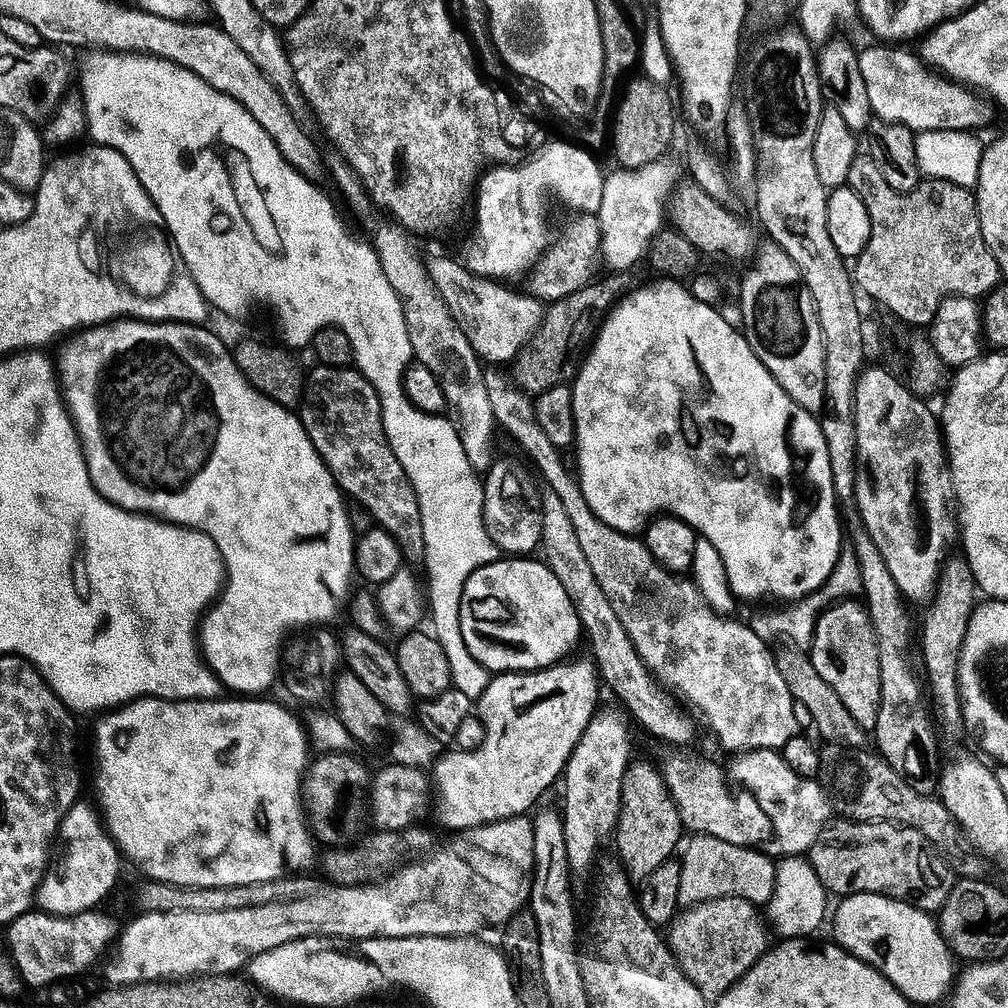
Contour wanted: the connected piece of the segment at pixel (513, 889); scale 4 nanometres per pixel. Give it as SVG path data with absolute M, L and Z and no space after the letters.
M515 816L513 820L470 828L467 832L459 833L453 840L456 841L446 845L441 852L433 851L417 859L420 860L417 864L405 863L379 884L366 884L362 888L321 887L316 896L305 901L286 901L281 904L256 906L254 909L226 910L225 913L140 914L125 932L123 929L115 945L114 955L107 961L108 980L112 983L109 985L183 982L206 976L236 974L241 971L239 968L247 969L255 957L278 946L286 946L290 942L298 942L311 936L352 941L380 937L410 939L419 936L476 938L481 935L479 932L484 932L487 928L499 929L529 907L536 864L535 826L528 816Z

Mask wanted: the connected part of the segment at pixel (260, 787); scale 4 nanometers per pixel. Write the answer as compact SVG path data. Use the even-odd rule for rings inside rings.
M145 698L142 700L134 700L131 704L122 708L109 711L107 714L101 715L100 720L96 724L96 764L100 769L96 772L96 796L100 799L98 803L99 811L102 813L105 825L115 840L116 845L120 848L121 853L125 857L128 856L145 872L149 881L160 881L166 884L175 884L180 888L218 888L230 886L248 886L250 883L268 883L282 879L286 873L300 874L316 860L316 844L317 837L314 835L309 817L306 815L306 805L304 803L304 778L308 774L310 765L310 755L308 756L308 748L310 749L310 737L306 731L305 725L300 724L300 720L288 708L283 708L280 704L268 700L272 698L228 698L232 700L224 700L225 698L217 698L214 700L157 700L155 698Z

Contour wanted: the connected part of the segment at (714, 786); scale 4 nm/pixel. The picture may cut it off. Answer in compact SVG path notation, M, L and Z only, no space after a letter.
M676 756L668 765L663 765L662 771L670 794L678 806L678 814L689 833L718 838L731 844L745 843L744 828L740 825L736 800L732 797L733 789L726 783L722 768L716 764L699 764L696 760L683 760L682 757Z

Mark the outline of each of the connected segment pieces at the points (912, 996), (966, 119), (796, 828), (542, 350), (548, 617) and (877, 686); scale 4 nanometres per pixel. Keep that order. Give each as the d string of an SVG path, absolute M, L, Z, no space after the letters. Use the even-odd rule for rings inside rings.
M878 894L846 896L837 904L840 905L835 905L830 926L839 947L881 972L914 1006L940 1004L949 999L958 979L958 961L940 932L939 923L929 913Z
M877 44L859 53L857 60L863 80L867 83L867 100L871 102L873 115L884 124L901 124L914 134L922 132L963 132L965 134L988 127L996 116L997 109L987 106L987 101L981 99L967 87L949 80L936 73L923 59L906 50L898 50L896 46Z
M771 748L741 752L733 755L731 760L732 765L726 768L730 780L732 775L731 783L741 784L760 803L761 810L772 819L776 841L770 849L771 855L776 858L807 857L812 851L814 842L818 842L818 838L833 819L832 804L828 801L829 793L825 785L794 774L794 770L786 766L783 755Z
M612 274L609 277L609 280L602 282L600 280L599 282L589 284L581 292L574 293L562 301L553 303L547 309L546 315L543 317L543 327L540 329L539 335L518 361L518 367L520 367L518 383L525 392L529 394L541 394L560 385L571 385L575 381L576 376L580 373L580 365L584 363L590 351L590 341L593 339L594 333L608 319L609 312L624 299L630 288L627 280L629 277L627 275Z
M502 558L475 571L463 588L459 622L470 654L492 674L535 672L550 668L561 663L583 635L575 606L562 583L547 563L538 562L536 558Z
M837 602L821 613L817 622L813 646L810 651L814 670L834 686L834 694L842 698L842 706L850 710L854 722L865 730L875 729L880 709L880 691L882 690L882 670L880 669L880 639L876 637L876 628L867 614L865 605L860 602Z

